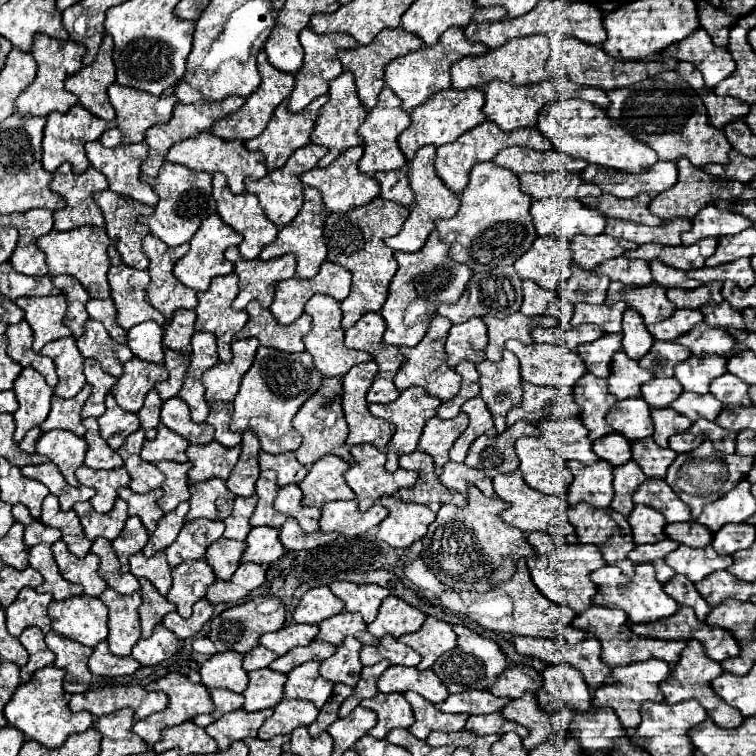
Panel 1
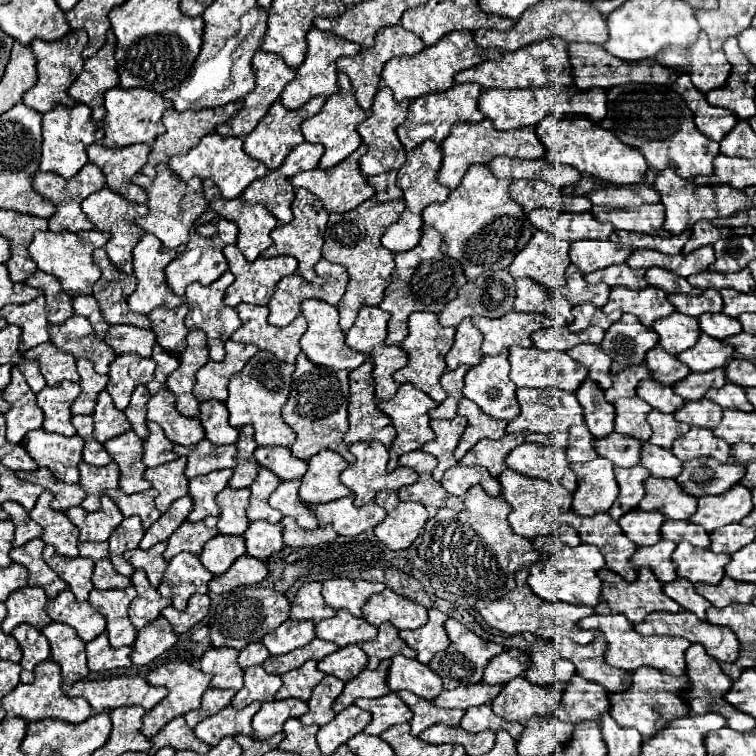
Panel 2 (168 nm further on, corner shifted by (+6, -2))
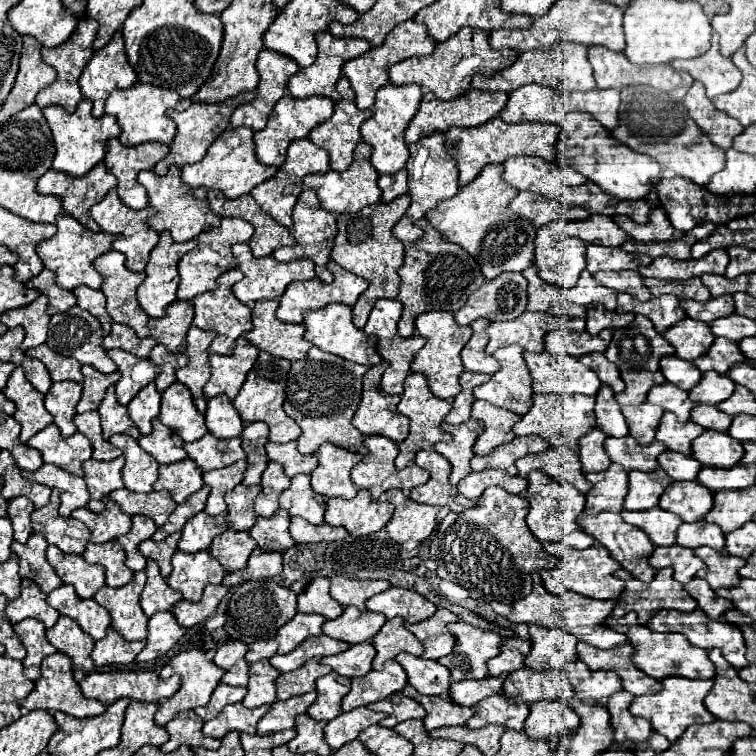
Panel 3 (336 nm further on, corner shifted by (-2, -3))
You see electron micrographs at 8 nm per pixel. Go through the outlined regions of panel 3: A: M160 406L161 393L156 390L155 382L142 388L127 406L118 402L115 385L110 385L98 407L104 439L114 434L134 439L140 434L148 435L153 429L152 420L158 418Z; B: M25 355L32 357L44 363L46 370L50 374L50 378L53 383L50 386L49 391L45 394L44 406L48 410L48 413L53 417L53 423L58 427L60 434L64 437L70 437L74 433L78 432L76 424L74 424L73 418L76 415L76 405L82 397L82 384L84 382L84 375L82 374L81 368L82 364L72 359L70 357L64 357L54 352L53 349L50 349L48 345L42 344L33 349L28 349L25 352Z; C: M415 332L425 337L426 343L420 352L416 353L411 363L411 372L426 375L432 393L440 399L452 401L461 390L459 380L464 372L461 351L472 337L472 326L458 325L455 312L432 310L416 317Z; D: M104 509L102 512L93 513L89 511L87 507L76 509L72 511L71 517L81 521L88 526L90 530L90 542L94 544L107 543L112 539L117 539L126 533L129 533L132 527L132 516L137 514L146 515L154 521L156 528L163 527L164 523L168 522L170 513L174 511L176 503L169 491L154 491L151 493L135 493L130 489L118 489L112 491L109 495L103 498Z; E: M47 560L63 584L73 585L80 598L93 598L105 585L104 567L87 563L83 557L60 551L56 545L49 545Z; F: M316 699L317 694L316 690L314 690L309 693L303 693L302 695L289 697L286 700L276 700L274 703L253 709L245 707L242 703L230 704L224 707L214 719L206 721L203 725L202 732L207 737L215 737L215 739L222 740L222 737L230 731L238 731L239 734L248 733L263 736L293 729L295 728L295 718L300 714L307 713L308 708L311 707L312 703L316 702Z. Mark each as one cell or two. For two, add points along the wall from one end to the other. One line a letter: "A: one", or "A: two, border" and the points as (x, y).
A: two, border (127, 406), (128, 416), (141, 433)
B: two, border (53, 382), (68, 379), (80, 383)
C: one
D: two, border (107, 497), (111, 498), (131, 516)
E: one
F: two, border (271, 704), (270, 708), (256, 723), (257, 733)

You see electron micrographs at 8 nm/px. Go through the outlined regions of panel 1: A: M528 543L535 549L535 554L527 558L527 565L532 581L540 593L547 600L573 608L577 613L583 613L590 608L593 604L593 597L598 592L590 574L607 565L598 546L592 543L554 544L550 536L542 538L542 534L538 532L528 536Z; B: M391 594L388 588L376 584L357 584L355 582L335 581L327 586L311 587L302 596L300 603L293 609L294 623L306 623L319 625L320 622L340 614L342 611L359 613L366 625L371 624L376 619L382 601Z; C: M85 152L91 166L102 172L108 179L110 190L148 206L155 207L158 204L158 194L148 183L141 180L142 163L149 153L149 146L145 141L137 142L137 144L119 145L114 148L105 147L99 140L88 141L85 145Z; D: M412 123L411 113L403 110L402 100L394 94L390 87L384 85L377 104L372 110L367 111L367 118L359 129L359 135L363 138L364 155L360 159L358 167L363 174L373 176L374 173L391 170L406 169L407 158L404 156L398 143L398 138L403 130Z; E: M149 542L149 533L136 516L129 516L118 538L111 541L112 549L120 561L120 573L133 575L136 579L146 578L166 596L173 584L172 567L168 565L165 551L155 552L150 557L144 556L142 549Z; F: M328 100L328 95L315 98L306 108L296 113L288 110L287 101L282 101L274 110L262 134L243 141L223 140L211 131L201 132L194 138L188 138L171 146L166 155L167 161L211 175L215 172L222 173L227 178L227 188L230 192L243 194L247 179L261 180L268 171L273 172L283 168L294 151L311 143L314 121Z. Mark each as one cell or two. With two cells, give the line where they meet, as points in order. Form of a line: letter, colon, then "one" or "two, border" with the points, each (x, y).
A: one
B: two, border (329, 585), (329, 589), (344, 604), (345, 610)
C: one
D: one
E: two, border (141, 552), (137, 551), (128, 559), (129, 572)
F: two, border (245, 141), (244, 145), (249, 150), (259, 151), (264, 156), (265, 166), (268, 170)

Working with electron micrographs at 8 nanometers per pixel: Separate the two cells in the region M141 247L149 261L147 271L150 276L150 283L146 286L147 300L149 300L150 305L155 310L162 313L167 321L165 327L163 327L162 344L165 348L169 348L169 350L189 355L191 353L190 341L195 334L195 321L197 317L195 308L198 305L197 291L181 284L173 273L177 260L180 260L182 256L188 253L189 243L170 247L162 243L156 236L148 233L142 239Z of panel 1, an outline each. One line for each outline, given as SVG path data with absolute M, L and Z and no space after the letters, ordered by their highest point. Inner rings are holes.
M148 233L147 236L142 239L141 247L149 261L147 271L150 276L150 283L146 286L146 296L150 305L158 312L161 312L166 321L170 321L174 312L177 312L177 310L195 309L196 305L198 305L197 291L181 284L173 273L173 268L174 265L176 265L177 260L180 260L182 256L188 253L189 243L170 247L162 243L159 238L156 238L156 236L152 236L152 234Z
M181 309L174 312L173 317L163 327L163 346L189 355L191 353L190 341L195 334L196 317L195 309Z

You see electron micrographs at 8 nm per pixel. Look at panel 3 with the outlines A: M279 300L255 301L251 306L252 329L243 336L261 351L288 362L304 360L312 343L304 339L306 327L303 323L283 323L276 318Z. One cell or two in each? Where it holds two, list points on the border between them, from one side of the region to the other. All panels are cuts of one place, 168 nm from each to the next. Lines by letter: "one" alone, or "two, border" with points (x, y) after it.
A: one

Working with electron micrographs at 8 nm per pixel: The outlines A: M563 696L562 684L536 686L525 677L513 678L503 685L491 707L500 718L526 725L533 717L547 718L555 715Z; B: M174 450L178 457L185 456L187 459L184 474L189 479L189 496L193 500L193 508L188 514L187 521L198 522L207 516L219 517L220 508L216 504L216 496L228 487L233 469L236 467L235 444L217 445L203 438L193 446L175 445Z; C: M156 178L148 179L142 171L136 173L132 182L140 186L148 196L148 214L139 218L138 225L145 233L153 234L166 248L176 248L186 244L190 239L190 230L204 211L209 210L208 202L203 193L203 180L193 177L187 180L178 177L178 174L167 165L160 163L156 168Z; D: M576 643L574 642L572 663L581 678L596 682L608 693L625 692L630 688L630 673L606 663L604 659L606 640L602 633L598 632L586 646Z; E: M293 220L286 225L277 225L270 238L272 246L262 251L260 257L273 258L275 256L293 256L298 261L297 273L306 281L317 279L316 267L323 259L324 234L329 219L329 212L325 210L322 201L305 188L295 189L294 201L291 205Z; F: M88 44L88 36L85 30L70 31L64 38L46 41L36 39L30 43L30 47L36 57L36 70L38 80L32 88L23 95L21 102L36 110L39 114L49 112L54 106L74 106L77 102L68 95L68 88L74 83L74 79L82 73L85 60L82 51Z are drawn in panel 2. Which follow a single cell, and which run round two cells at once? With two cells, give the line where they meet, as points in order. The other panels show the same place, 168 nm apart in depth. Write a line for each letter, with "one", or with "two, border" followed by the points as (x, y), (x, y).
A: one
B: two, border (232, 469), (215, 469), (189, 479)
C: one
D: one
E: one
F: one

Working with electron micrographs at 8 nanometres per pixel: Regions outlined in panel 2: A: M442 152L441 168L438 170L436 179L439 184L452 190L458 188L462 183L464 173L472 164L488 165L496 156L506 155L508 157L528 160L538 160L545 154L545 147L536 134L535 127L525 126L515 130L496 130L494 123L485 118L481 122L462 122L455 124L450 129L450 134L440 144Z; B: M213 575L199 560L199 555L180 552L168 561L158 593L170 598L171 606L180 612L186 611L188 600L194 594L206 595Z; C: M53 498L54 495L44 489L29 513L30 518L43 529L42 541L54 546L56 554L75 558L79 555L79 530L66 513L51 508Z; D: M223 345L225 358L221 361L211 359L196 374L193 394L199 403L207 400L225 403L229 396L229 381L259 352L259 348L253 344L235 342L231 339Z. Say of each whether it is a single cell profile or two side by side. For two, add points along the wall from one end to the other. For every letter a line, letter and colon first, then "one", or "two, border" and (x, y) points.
A: one
B: one
C: one
D: one

